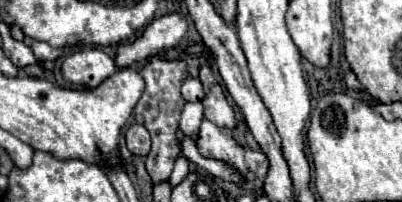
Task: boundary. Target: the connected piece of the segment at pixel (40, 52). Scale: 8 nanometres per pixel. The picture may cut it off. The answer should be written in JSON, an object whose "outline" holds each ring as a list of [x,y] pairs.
{"outline":[[[24,38],[24,44],[34,52],[34,56],[38,60],[56,60],[58,56],[66,54],[72,46],[66,46],[66,48],[52,48],[48,46],[46,42],[40,42],[40,40],[32,40],[32,38]]]}

